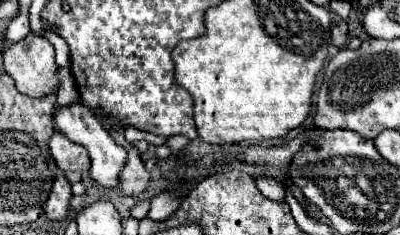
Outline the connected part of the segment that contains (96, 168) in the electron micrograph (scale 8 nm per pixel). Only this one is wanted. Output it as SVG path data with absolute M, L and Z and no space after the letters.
M80 99L72 105L62 105L62 107L56 107L54 111L54 121L56 121L56 127L60 133L64 133L70 141L74 143L80 143L88 149L90 153L90 159L92 159L92 167L90 167L90 175L92 179L96 179L96 183L104 185L104 187L116 187L118 185L118 175L120 175L120 169L126 161L126 149L116 145L114 139L108 135L108 131L98 123L98 119L94 117L92 109L88 105L84 105Z

